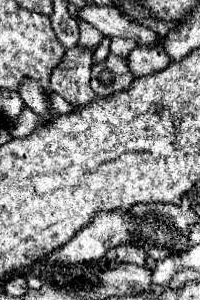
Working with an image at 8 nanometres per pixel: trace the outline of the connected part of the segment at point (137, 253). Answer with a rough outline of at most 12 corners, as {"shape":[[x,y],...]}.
{"shape":[[122,243],[116,247],[118,261],[144,265],[144,249]]}

